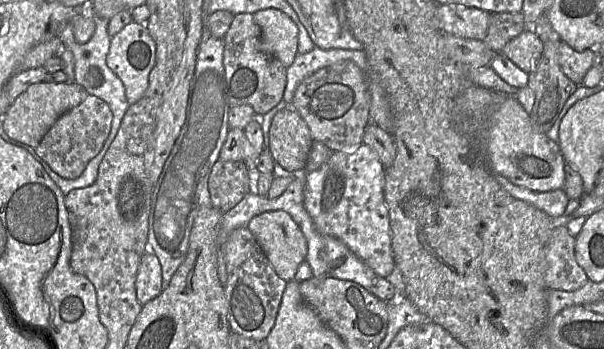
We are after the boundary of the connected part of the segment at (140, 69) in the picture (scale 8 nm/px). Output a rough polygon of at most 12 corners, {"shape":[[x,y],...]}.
{"shape":[[145,24],[111,37],[106,64],[130,105],[140,100],[155,65]]}

